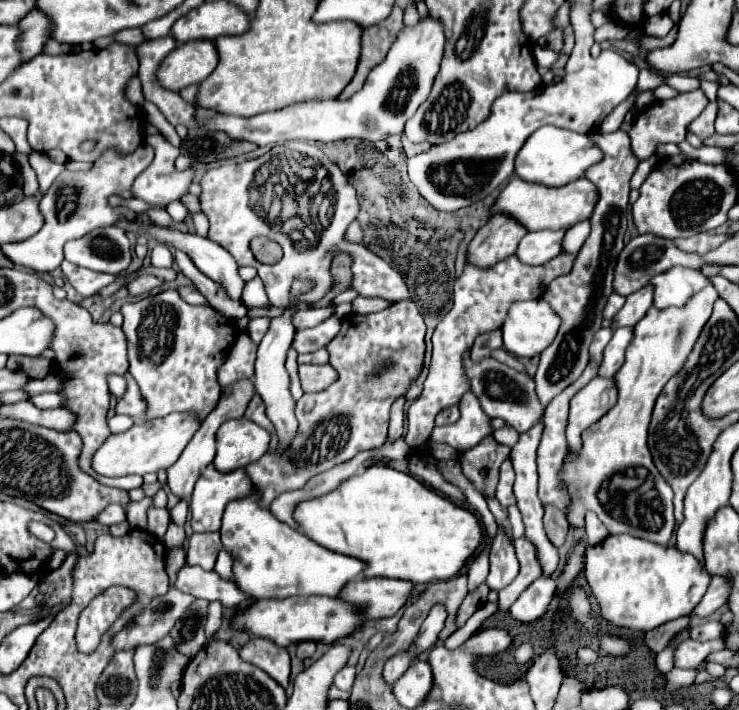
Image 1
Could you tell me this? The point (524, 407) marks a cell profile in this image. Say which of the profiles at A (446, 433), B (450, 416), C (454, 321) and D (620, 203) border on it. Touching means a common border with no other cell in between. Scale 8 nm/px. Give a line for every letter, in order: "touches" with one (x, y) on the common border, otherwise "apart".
A: touches (479, 404)
B: apart
C: touches (463, 370)
D: touches (537, 394)

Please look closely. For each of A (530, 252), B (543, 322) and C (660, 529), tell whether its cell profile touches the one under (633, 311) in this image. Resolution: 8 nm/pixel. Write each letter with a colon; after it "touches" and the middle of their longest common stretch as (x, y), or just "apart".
A: apart
B: apart
C: touches (642, 317)

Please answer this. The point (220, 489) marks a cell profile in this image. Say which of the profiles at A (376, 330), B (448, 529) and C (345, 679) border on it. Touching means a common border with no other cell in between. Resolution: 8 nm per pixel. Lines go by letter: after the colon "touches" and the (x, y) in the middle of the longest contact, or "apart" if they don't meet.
A: touches (249, 477)
B: apart
C: apart

